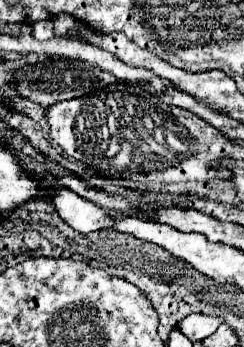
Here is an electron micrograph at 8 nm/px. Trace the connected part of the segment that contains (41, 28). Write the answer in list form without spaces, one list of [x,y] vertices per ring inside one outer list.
[[[40,20],[40,22],[32,24],[32,32],[40,40],[50,40],[52,38],[52,22],[50,20]]]

